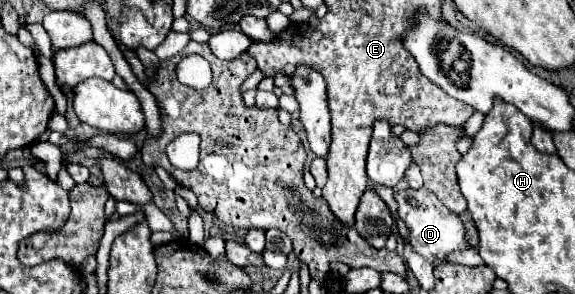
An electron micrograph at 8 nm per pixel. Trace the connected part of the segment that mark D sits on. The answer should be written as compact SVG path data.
M403 189L395 195L395 201L399 205L399 217L405 221L409 229L407 245L417 255L427 259L433 267L441 263L449 263L447 255L455 251L471 249L467 243L467 227L461 221L461 217L451 213L445 205L441 205L441 201L435 195L431 195L427 189Z

